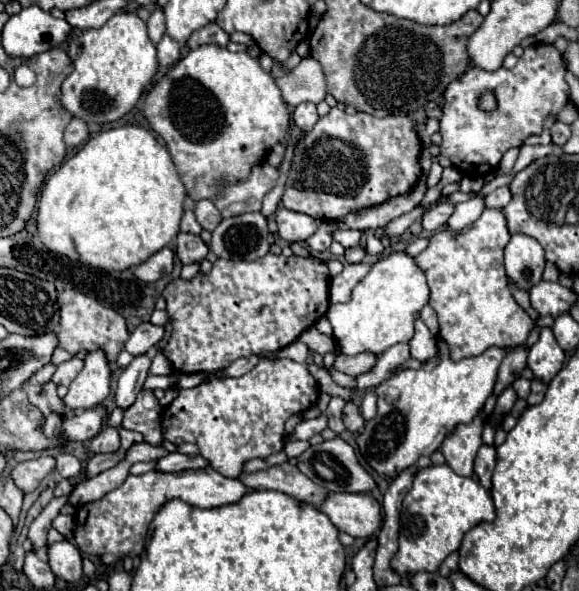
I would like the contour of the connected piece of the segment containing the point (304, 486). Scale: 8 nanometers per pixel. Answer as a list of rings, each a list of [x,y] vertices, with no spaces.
[[[285,461],[281,465],[275,465],[275,467],[269,467],[265,471],[241,473],[237,479],[247,489],[275,489],[275,491],[287,493],[287,495],[291,495],[299,501],[313,503],[315,507],[319,507],[325,501],[325,497],[329,495],[327,489],[313,483],[307,475],[303,475],[289,461]]]

